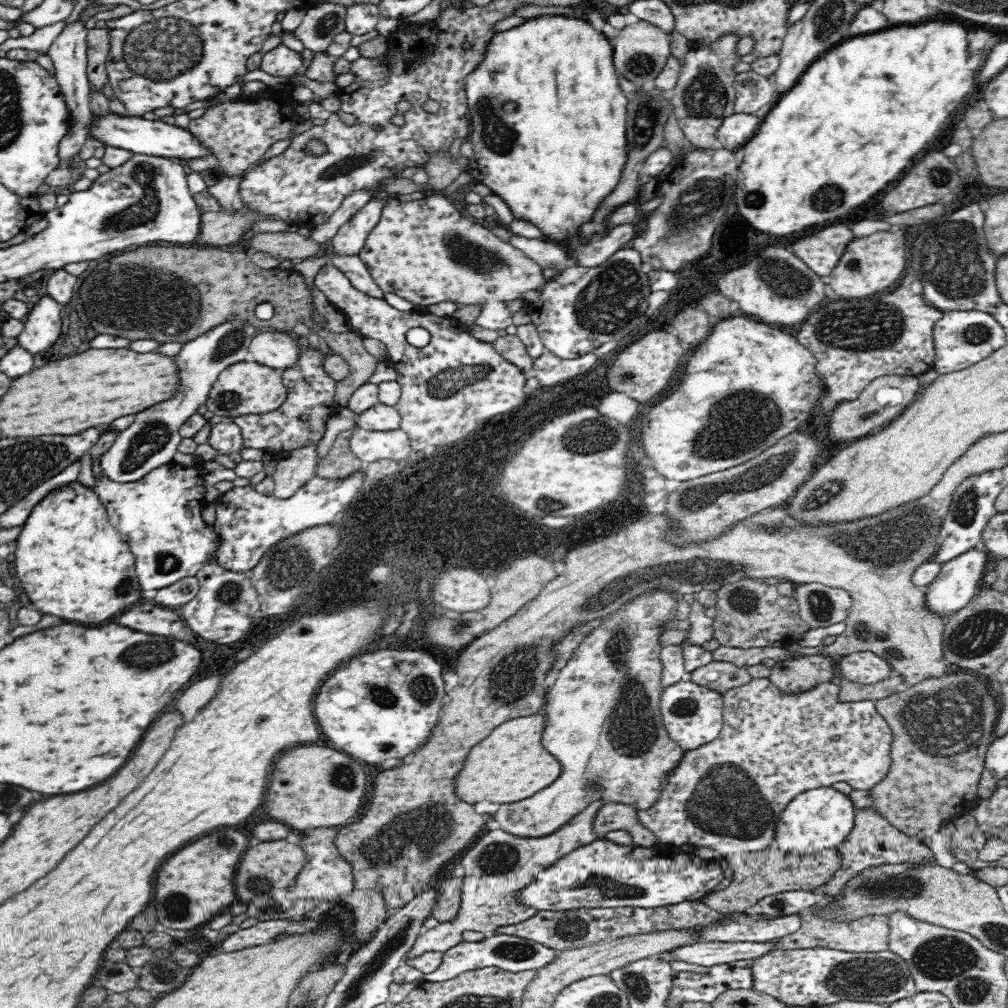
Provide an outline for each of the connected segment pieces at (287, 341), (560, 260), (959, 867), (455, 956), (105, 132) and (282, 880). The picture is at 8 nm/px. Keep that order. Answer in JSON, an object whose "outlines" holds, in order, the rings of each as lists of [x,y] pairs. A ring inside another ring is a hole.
{"outlines":[[[[258,332],[250,343],[249,354],[249,359],[283,371],[298,362],[300,345],[293,333]]],[[[512,233],[509,242],[542,268],[555,268],[555,272],[561,273],[570,267],[570,253],[543,238],[528,239]]],[[[948,821],[941,826],[938,832],[926,837],[923,843],[933,852],[933,856],[939,865],[968,876],[972,869],[964,861],[956,859],[954,853],[952,853],[952,835],[955,830],[954,824]]],[[[492,932],[483,942],[460,942],[457,946],[450,948],[444,953],[442,964],[434,969],[434,972],[423,973],[421,982],[444,982],[450,978],[456,978],[462,972],[480,970],[484,967],[501,968],[508,972],[538,970],[552,963],[556,958],[556,952],[552,948],[547,948],[526,938]]],[[[112,112],[106,116],[100,116],[98,120],[95,120],[95,116],[93,116],[90,130],[88,130],[88,136],[90,135],[100,139],[104,146],[120,147],[124,150],[130,150],[134,154],[161,156],[168,159],[182,158],[182,160],[212,156],[212,149],[204,147],[202,141],[190,133],[188,129],[163,121],[147,120],[140,116],[120,116]]],[[[276,840],[276,842],[262,842],[254,848],[248,848],[248,852],[242,856],[242,864],[236,870],[236,894],[244,900],[254,900],[258,892],[252,890],[250,882],[256,878],[264,878],[270,882],[270,891],[274,892],[280,888],[289,889],[300,875],[300,870],[304,868],[304,850],[296,844],[290,844],[286,840]]]]}

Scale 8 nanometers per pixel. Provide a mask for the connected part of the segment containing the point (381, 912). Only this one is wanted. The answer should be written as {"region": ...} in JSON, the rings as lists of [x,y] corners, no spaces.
{"region":[[[353,891],[341,898],[352,909],[352,936],[366,944],[372,940],[375,932],[387,920],[389,911],[380,891]]]}

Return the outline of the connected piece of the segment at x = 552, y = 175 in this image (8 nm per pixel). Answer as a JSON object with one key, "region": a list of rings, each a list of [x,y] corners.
{"region":[[[580,13],[577,16],[536,16],[526,20],[519,26],[506,31],[497,32],[494,38],[488,42],[488,48],[482,63],[468,76],[466,76],[466,96],[468,101],[468,116],[470,118],[470,134],[468,140],[472,143],[474,159],[469,161],[468,172],[473,177],[473,181],[480,182],[488,186],[496,196],[500,196],[508,208],[512,210],[516,220],[526,220],[534,224],[536,228],[542,230],[545,238],[550,238],[554,242],[564,242],[564,240],[574,240],[578,238],[578,232],[584,224],[592,222],[592,216],[600,202],[612,194],[616,188],[616,180],[620,178],[622,166],[626,164],[626,98],[620,90],[618,76],[612,66],[612,46],[599,30],[594,28],[590,19],[582,22]]]}

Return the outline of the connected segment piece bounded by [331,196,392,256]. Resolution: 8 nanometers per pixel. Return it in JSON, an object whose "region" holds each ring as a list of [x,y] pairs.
{"region":[[[392,196],[383,200],[370,200],[346,224],[338,228],[331,238],[332,250],[338,256],[360,255],[370,231],[378,224],[382,207],[388,206]]]}

